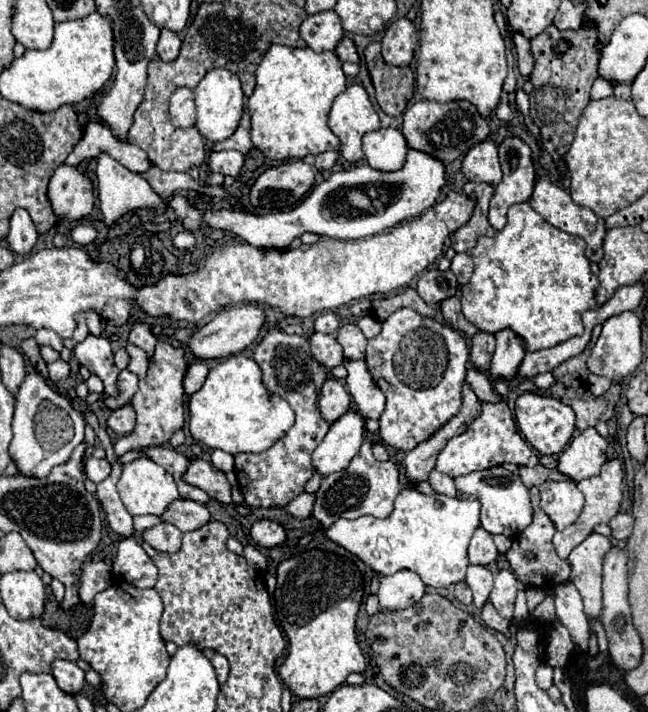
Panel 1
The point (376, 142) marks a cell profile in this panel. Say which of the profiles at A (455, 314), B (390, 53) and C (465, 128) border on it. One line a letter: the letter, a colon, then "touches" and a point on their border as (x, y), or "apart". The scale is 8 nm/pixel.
A: apart
B: apart
C: touches (404, 137)

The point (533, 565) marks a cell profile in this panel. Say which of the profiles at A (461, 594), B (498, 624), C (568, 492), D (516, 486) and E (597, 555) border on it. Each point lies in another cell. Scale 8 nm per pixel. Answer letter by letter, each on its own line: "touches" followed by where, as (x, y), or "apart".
A: apart
B: apart
C: touches (543, 510)
D: touches (532, 516)
E: touches (570, 568)

